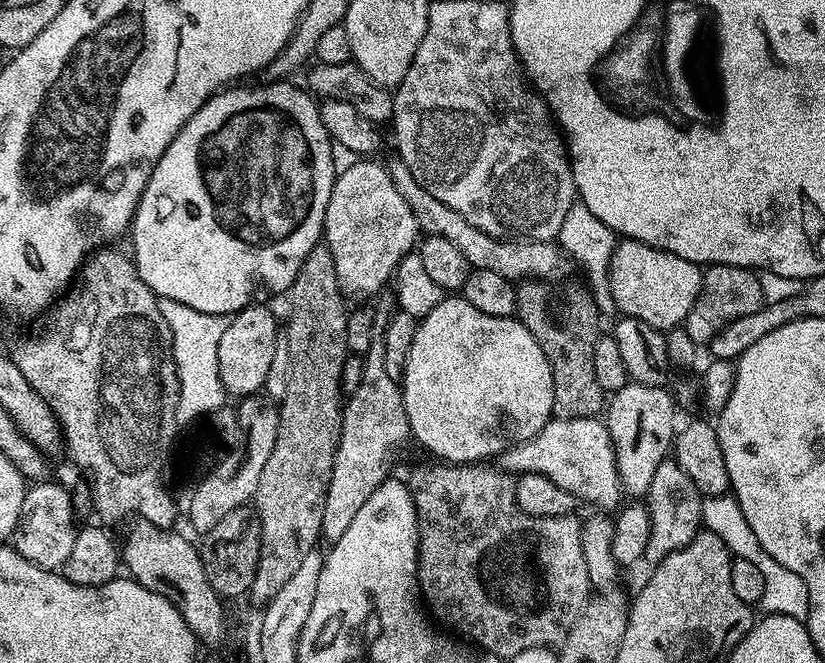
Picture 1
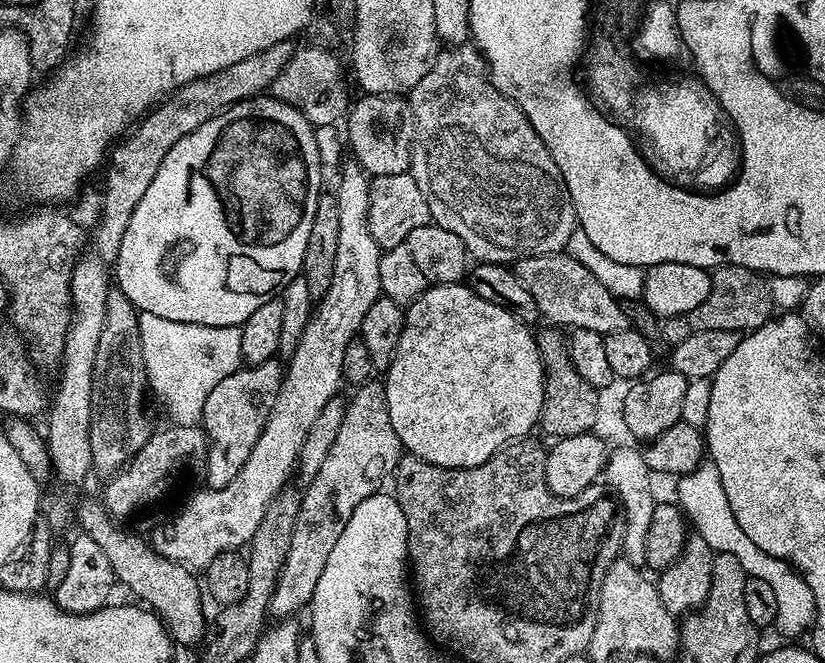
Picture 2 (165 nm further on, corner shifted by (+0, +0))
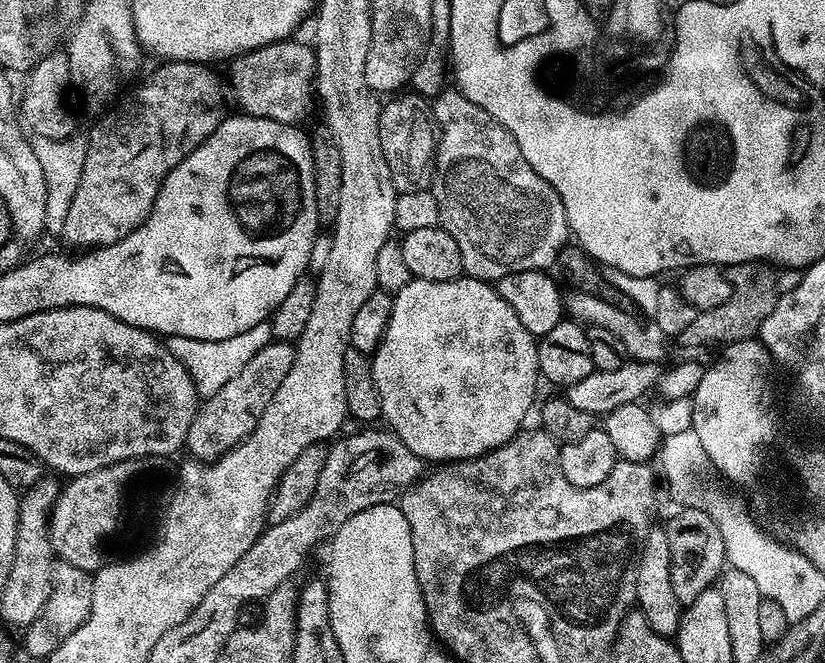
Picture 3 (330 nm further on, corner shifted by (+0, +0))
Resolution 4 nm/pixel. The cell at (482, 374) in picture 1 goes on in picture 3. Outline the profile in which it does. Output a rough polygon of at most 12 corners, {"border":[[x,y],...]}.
{"border":[[414,278],[370,360],[424,462],[521,431],[537,343],[491,283]]}

